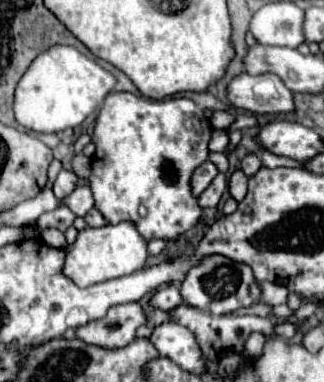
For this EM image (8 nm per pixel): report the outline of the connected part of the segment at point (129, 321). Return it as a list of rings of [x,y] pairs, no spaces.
[[[124,303],[114,305],[102,319],[94,319],[92,323],[78,327],[76,337],[84,343],[118,349],[126,347],[136,339],[136,329],[146,323],[146,315],[140,303]]]

